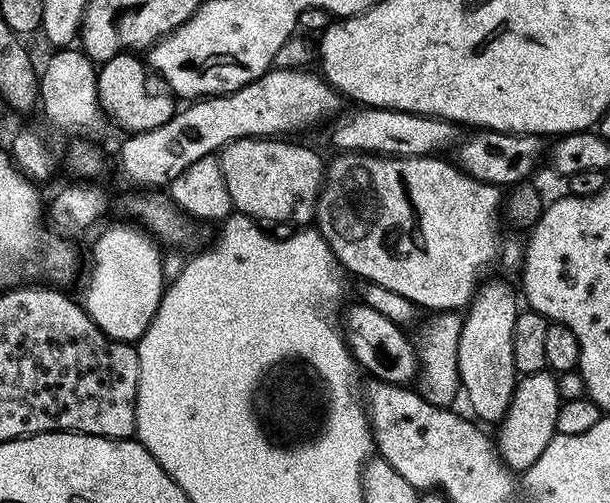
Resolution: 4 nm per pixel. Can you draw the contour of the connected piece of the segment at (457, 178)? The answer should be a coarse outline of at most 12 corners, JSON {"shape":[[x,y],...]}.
{"shape":[[340,152],[315,229],[345,271],[460,312],[501,187],[440,156]]}

